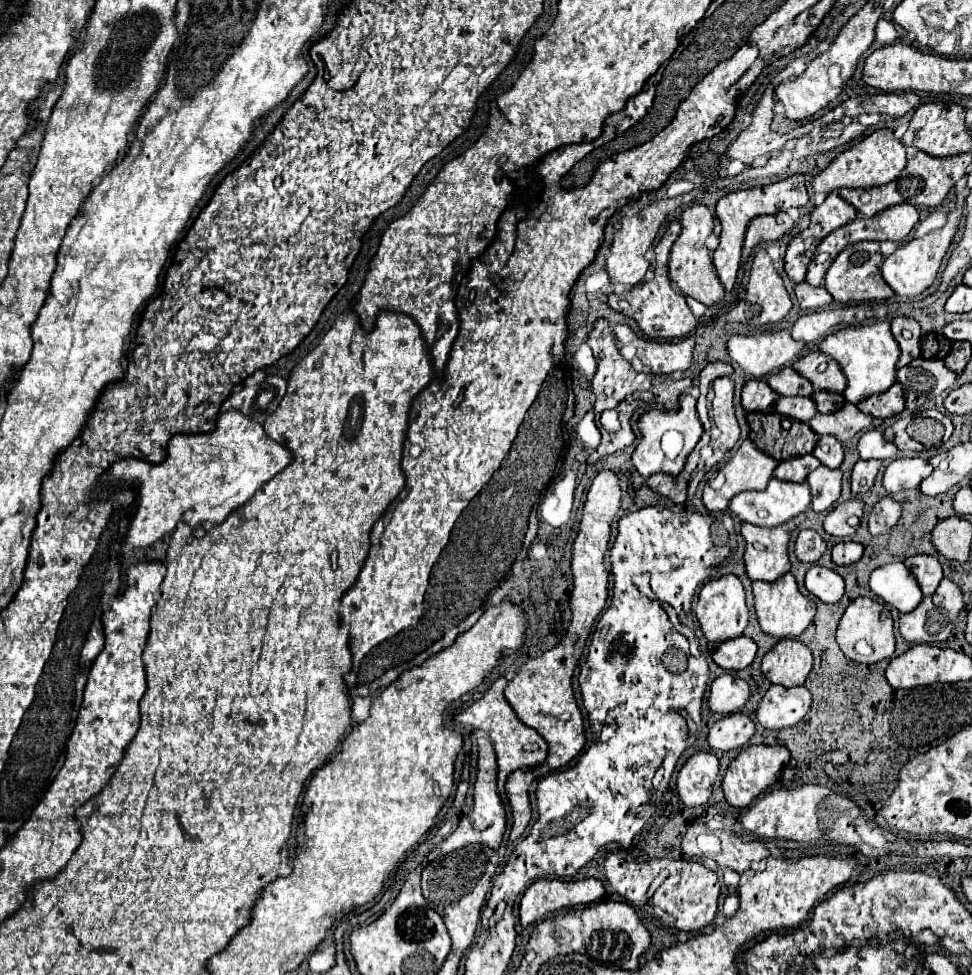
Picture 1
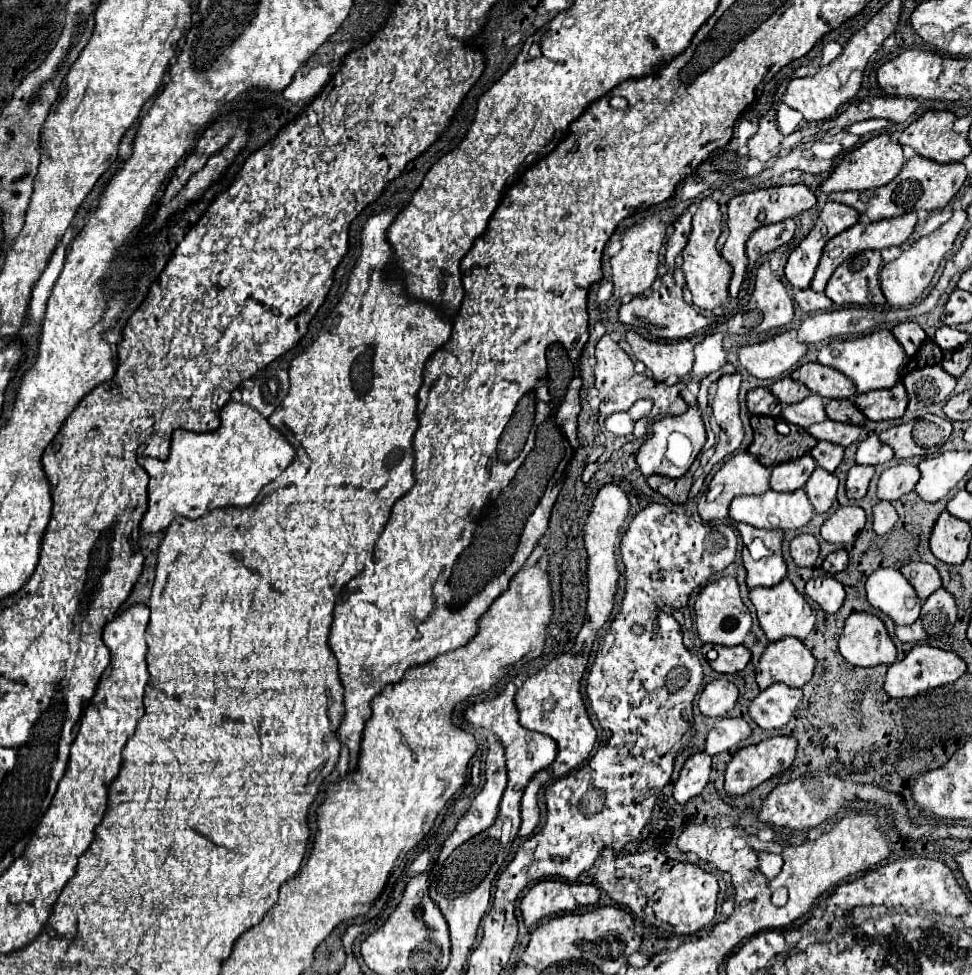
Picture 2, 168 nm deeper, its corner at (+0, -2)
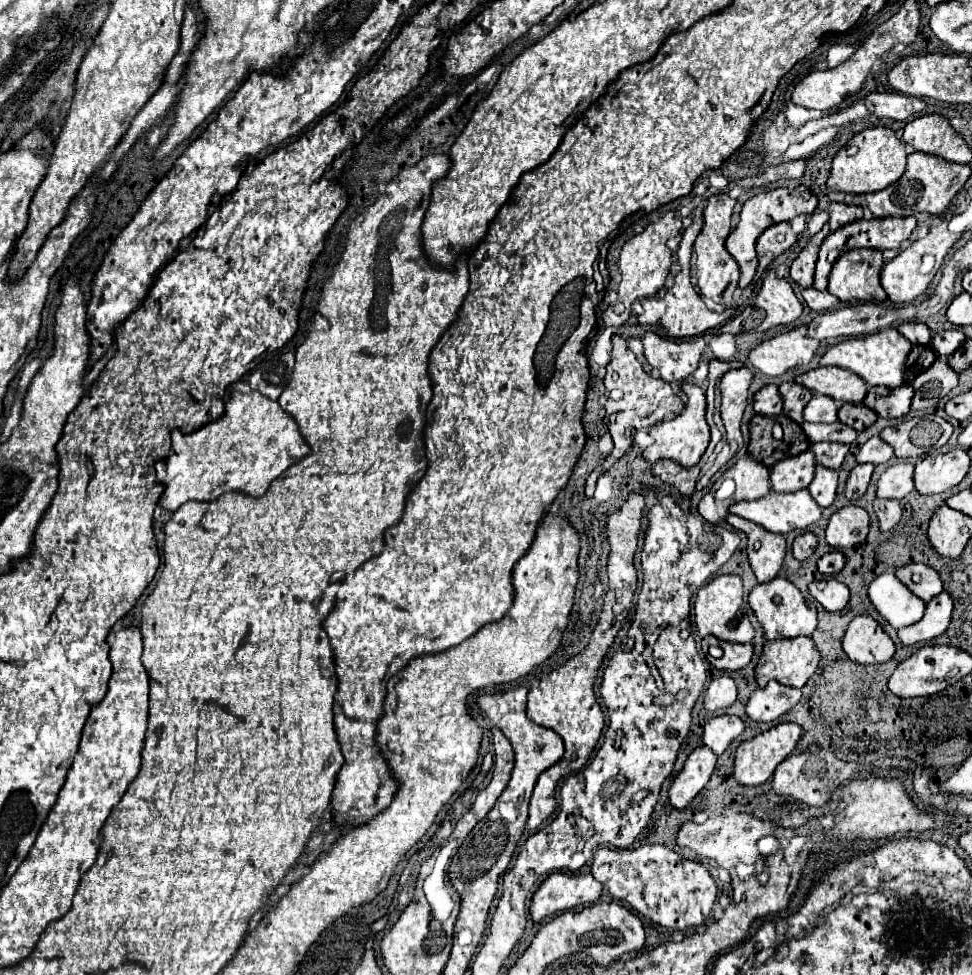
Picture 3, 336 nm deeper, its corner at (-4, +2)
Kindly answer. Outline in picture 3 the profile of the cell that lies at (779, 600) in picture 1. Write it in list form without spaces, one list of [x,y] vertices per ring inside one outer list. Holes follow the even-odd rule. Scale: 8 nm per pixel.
[[[777,576],[775,580],[771,580],[767,584],[757,584],[749,594],[749,606],[757,614],[757,620],[761,622],[767,640],[795,638],[795,636],[801,636],[801,634],[811,636],[815,626],[817,626],[817,612],[807,606],[807,600],[801,594],[801,590],[783,576]],[[775,596],[781,598],[781,604],[773,604]]]

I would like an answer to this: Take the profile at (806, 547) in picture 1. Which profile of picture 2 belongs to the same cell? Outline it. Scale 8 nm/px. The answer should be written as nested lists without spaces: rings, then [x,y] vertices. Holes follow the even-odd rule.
[[[799,534],[791,540],[791,558],[797,566],[813,566],[819,554],[819,544],[811,534]]]

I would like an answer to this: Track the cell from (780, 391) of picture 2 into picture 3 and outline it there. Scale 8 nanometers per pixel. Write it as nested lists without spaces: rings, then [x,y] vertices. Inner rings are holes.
[[[783,382],[779,386],[781,398],[783,398],[783,414],[799,424],[803,424],[801,412],[805,408],[805,404],[813,398],[813,392],[809,392],[807,388],[795,384],[795,382]]]

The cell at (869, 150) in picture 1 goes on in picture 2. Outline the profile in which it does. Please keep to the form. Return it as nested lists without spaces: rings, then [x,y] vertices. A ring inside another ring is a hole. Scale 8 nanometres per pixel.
[[[879,134],[873,136],[871,140],[867,140],[865,144],[861,144],[859,148],[847,152],[843,156],[843,160],[837,164],[837,168],[833,170],[833,174],[821,184],[821,190],[825,194],[831,192],[845,192],[845,190],[869,190],[869,188],[879,188],[889,184],[901,170],[905,158],[903,158],[903,150],[899,142],[893,142],[889,138],[889,134]]]

